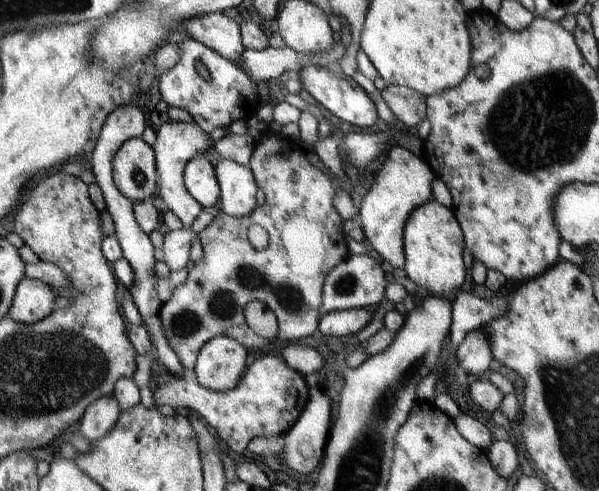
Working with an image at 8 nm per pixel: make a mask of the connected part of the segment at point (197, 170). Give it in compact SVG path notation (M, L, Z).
M198 153L183 170L183 183L188 194L203 208L218 206L220 198L219 184L215 175L215 167Z

